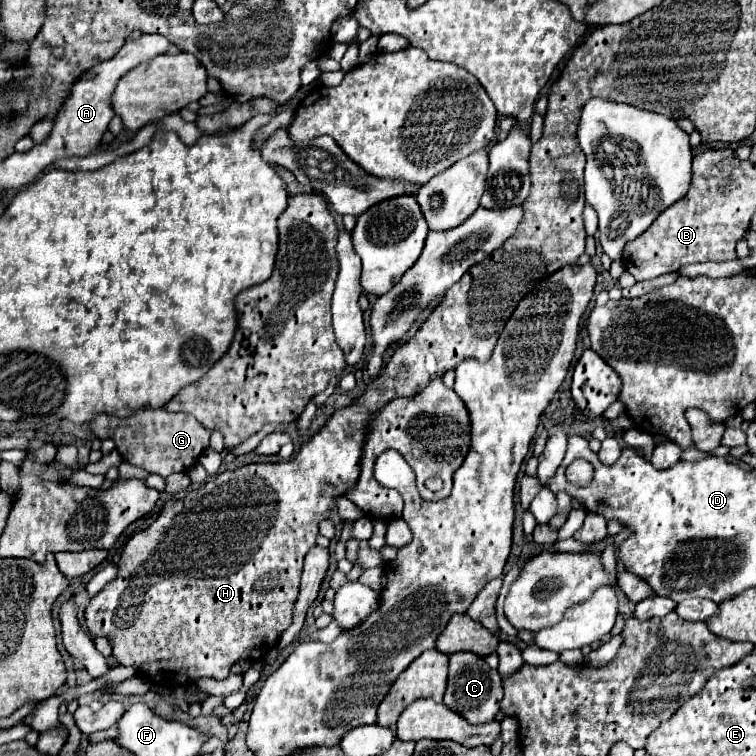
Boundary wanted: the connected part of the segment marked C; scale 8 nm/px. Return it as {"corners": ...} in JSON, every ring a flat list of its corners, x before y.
{"corners":[[452,653,450,655,450,673,448,673,448,689,444,695,444,705,452,711,460,713,468,723,482,725,494,721,500,711,502,699,502,679,498,671,490,669,484,657,474,653]]}

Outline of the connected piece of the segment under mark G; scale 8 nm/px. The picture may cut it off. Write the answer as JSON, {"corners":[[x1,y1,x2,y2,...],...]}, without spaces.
{"corners":[[164,407,140,409,128,417,98,415,90,423,90,429,96,433,98,439,106,439,106,437,114,439,116,449,126,461,146,469,148,473,158,473,162,477,188,471,194,463,198,463,202,451,208,447,212,433,194,415,170,413]]}

